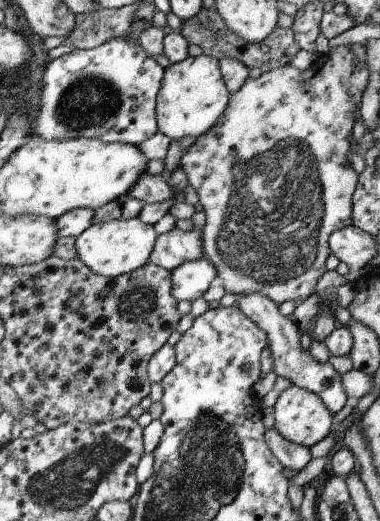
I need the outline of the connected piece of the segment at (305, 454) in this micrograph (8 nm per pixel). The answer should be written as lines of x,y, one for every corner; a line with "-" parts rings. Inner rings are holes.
274,428
266,429
265,439
274,456
290,470
300,472
304,467
308,467
309,462
313,459
310,455
310,448
288,442

